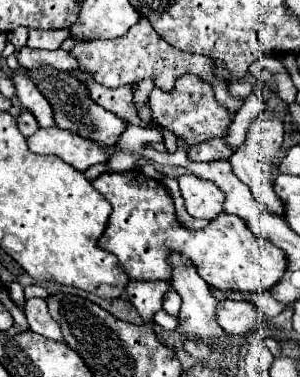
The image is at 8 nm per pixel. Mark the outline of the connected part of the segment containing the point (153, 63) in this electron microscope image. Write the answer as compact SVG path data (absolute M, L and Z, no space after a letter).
M143 18L121 38L115 38L115 40L91 40L91 42L85 42L85 44L75 44L75 48L71 50L71 56L77 58L77 62L81 64L83 70L93 74L95 82L99 82L103 86L109 86L109 88L117 88L117 86L123 86L123 84L133 86L135 82L143 80L145 76L153 76L155 86L159 86L159 84L165 84L165 82L177 78L181 74L191 72L191 74L199 74L203 80L213 82L213 90L215 90L217 101L219 104L225 104L229 108L229 112L233 112L233 114L239 112L239 108L243 104L241 100L235 100L235 98L229 96L229 92L227 92L229 84L213 74L215 68L213 68L209 58L173 48L169 42L165 42L153 30L149 20L143 20Z

